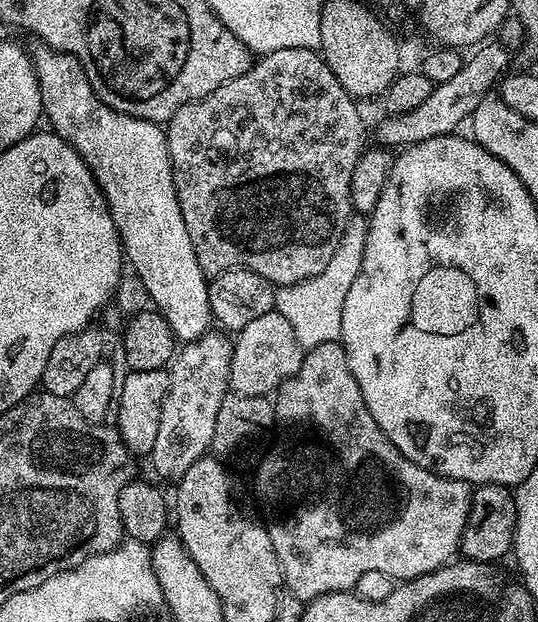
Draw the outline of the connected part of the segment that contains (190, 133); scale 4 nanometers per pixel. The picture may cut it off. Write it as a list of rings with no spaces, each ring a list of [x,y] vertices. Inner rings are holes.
[[[281,49],[273,50],[256,59],[245,74],[225,82],[225,86],[213,90],[213,94],[209,94],[205,99],[194,100],[181,106],[181,110],[173,114],[173,118],[165,125],[173,182],[177,190],[177,202],[181,206],[181,218],[185,218],[185,230],[189,230],[189,242],[193,242],[197,262],[204,274],[214,278],[234,268],[247,268],[250,272],[261,274],[261,278],[265,278],[270,284],[282,286],[305,282],[321,274],[321,270],[329,266],[329,258],[333,258],[347,221],[353,215],[351,206],[353,166],[357,166],[365,150],[363,116],[359,113],[358,106],[360,107],[347,93],[345,86],[337,82],[337,74],[329,70],[329,66],[316,49]]]

